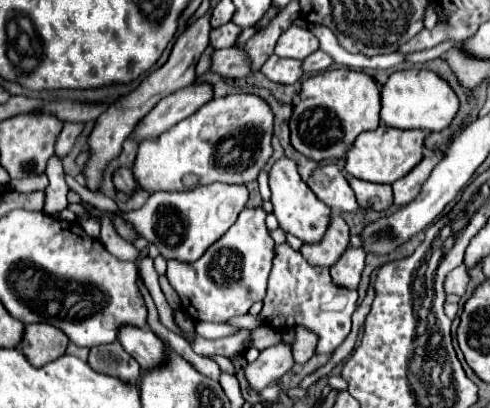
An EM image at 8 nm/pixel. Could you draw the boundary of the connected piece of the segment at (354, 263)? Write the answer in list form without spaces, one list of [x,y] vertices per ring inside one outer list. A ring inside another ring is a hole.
[[[347,249],[343,253],[343,259],[339,259],[339,263],[335,263],[335,267],[329,269],[333,281],[341,287],[357,289],[357,283],[361,279],[361,271],[363,271],[363,263],[365,263],[363,249]]]

